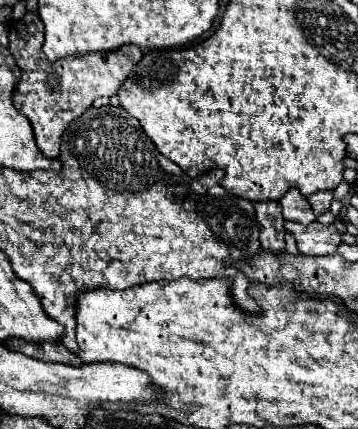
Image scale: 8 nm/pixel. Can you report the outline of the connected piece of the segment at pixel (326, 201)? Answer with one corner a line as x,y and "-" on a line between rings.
324,190
324,192
316,192
316,194
308,196
308,202
310,202
310,206
312,206
312,210
314,210
316,214
324,214
324,212
330,210
330,202
332,202
332,198
334,198
332,192

